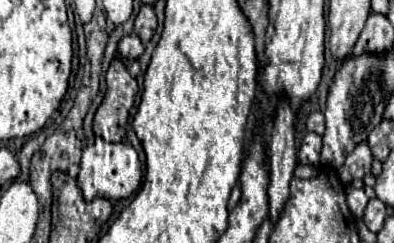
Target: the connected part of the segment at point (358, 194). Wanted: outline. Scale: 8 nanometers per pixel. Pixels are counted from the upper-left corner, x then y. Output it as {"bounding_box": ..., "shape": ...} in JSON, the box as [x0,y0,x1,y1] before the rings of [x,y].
{"bounding_box":[346,186,374,220],"shape":[[[346,186],[346,198],[348,198],[348,206],[350,212],[360,220],[364,214],[364,208],[368,204],[370,198],[374,198],[374,190],[364,186],[364,188],[354,188],[354,186]]]}

